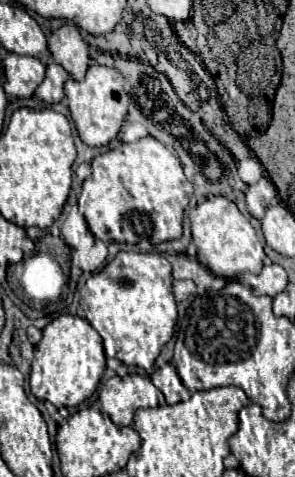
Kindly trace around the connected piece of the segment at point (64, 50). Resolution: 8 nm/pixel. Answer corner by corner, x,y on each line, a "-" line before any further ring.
66,23
54,31
48,39
48,49
52,53
52,59
62,65
72,79
84,79
90,61
88,45
80,37
80,31
74,23

